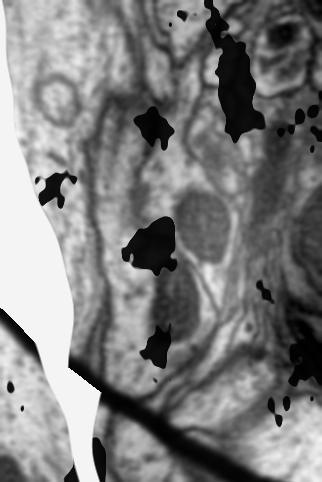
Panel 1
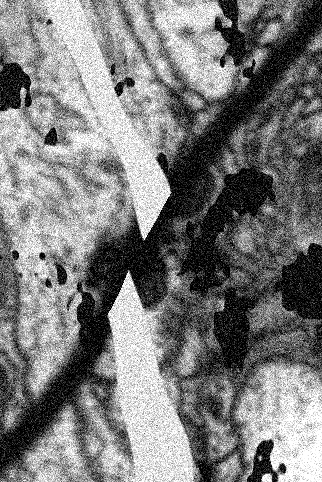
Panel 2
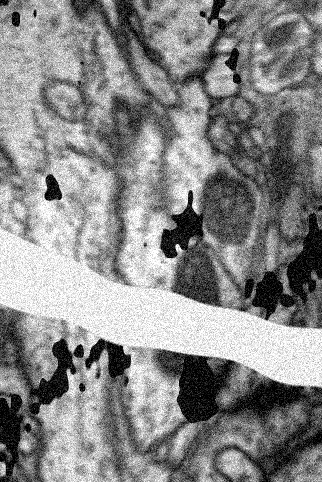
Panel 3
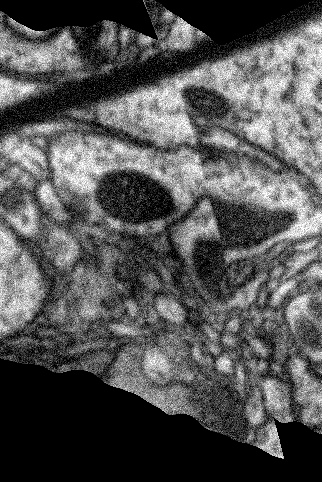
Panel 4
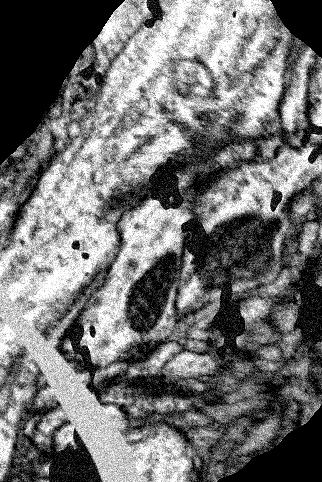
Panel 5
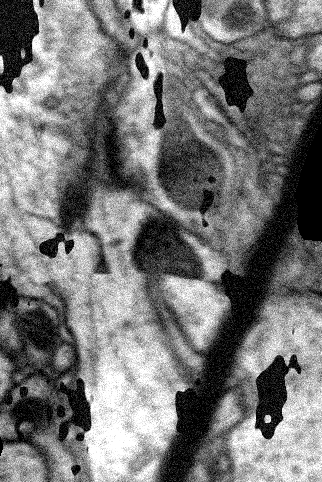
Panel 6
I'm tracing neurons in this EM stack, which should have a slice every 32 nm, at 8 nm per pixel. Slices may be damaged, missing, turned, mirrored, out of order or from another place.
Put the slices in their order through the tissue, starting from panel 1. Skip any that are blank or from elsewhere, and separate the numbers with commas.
1, 3, 5, 6, 2, 4

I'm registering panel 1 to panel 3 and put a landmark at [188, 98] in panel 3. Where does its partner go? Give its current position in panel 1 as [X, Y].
[182, 87]

